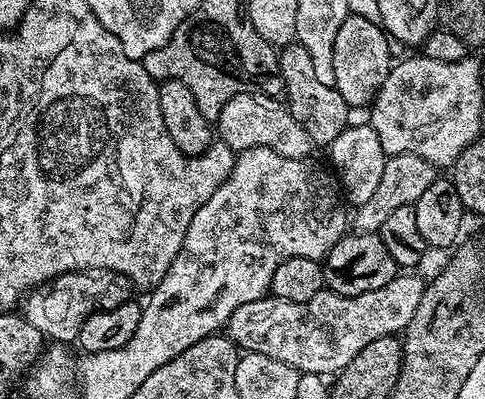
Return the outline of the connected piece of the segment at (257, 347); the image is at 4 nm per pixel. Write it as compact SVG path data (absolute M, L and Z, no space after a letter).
M400 273L385 288L377 288L377 292L365 292L361 296L341 296L329 289L324 289L313 300L304 302L290 302L274 296L264 296L253 300L249 304L241 304L237 312L229 316L225 327L226 337L230 338L240 351L249 354L269 356L273 360L281 360L289 364L294 370L304 374L334 375L343 370L365 344L390 334L398 335L406 330L409 320L413 320L413 312L417 312L417 304L421 304L424 279L414 278L414 273Z

